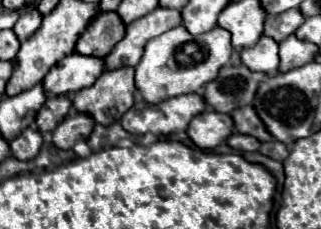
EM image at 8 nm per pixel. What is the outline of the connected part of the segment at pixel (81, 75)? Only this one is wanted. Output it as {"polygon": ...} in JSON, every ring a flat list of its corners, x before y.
{"polygon":[[71,53,61,59,43,79,45,91,55,95,73,95,89,85,105,71,105,61,99,57]]}

